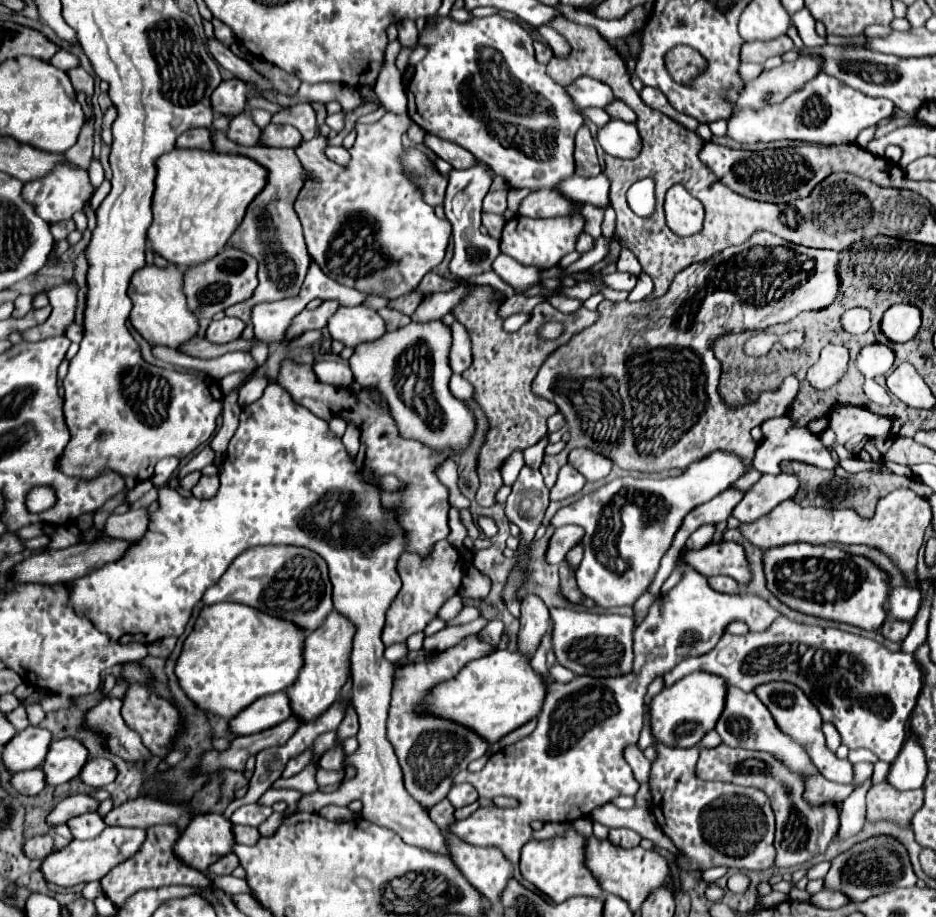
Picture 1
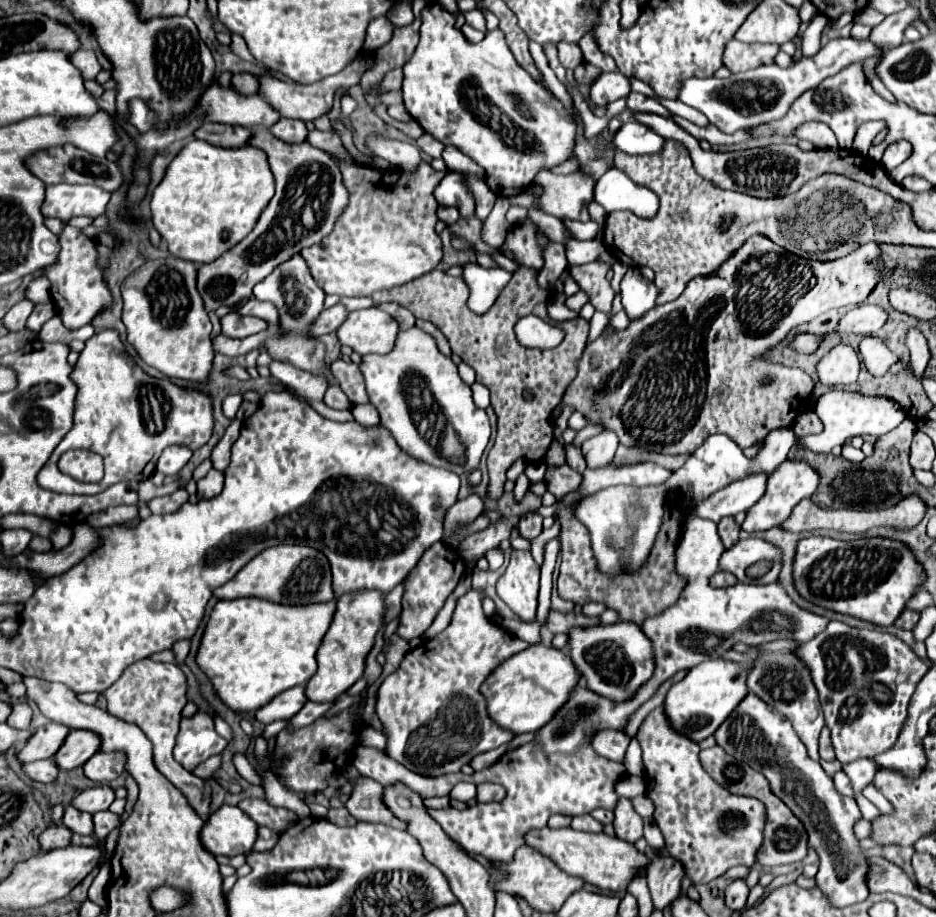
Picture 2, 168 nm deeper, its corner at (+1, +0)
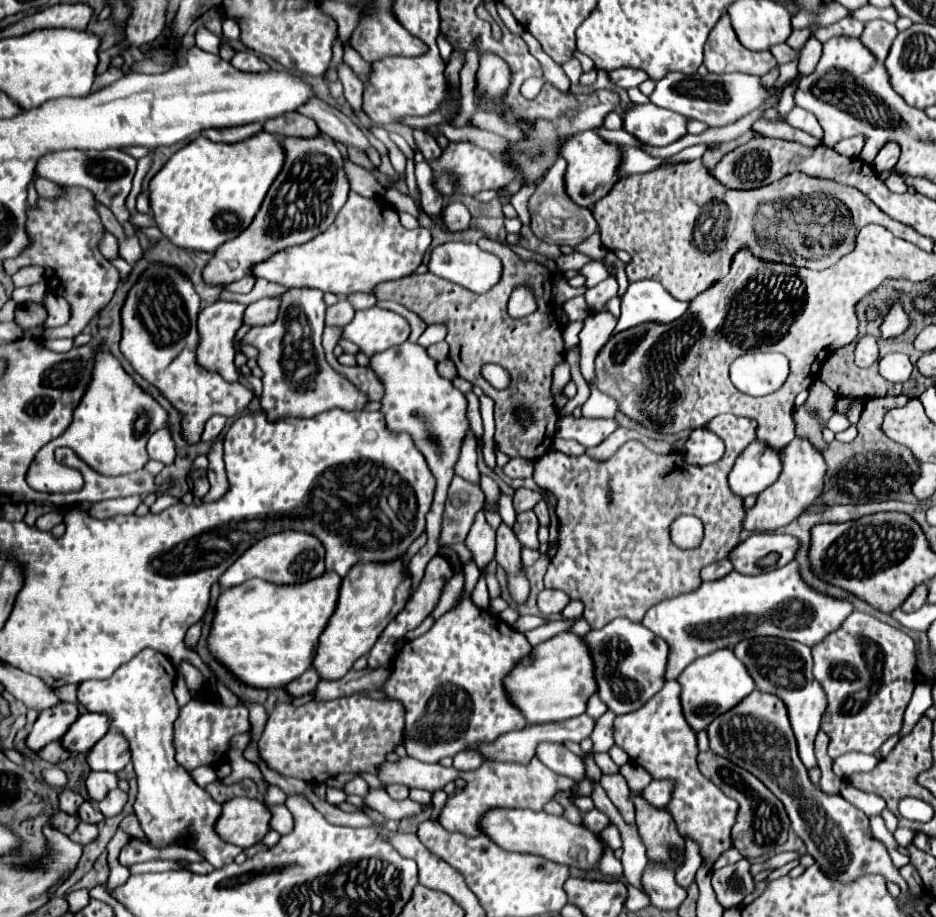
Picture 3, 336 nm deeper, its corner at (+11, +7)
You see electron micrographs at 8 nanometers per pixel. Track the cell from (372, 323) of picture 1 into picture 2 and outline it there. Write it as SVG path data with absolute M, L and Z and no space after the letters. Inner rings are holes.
M380 308L350 312L346 324L338 328L338 340L350 346L360 356L386 354L394 348L398 336L398 322Z

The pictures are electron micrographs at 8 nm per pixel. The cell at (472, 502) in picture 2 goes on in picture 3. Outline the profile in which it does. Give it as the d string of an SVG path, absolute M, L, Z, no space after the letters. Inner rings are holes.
M468 433L464 439L464 451L460 455L460 461L456 463L456 475L470 483L480 483L480 471L476 467L476 437L474 433Z

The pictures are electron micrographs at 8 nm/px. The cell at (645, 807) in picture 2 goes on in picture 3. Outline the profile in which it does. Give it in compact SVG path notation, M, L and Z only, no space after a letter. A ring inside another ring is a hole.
M652 781L642 791L642 797L644 797L644 801L648 801L654 807L664 807L668 803L670 791L672 791L672 785L668 785L668 781Z

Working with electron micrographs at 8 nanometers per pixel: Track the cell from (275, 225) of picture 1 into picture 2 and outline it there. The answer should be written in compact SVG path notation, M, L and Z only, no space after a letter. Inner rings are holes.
M298 254L292 256L292 260L280 264L268 278L264 278L254 288L254 296L258 300L270 300L272 304L276 304L278 314L280 314L278 328L282 332L281 337L267 340L261 350L267 351L278 362L292 364L294 368L306 370L306 372L310 372L314 376L324 376L330 386L338 384L336 378L332 376L332 370L324 364L324 354L326 354L324 342L320 342L314 336L310 336L310 324L314 324L314 320L324 310L326 294L322 292L322 288L310 276L310 270L308 270L306 262Z

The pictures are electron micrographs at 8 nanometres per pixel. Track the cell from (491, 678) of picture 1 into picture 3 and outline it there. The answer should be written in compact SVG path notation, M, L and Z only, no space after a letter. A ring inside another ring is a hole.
M558 633L556 637L532 647L530 655L518 661L504 677L504 691L508 701L520 709L528 725L564 721L586 711L586 701L596 693L592 675L592 657L582 637L574 633Z

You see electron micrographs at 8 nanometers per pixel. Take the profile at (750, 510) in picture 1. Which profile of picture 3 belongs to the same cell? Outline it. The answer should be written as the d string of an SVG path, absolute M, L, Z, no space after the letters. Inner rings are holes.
M794 439L780 451L780 463L782 471L780 477L766 487L762 493L758 493L758 499L754 507L746 509L742 527L748 531L774 531L782 525L788 525L796 517L804 513L812 501L818 501L820 489L822 489L822 477L826 473L824 457L818 449L814 449L806 439Z

